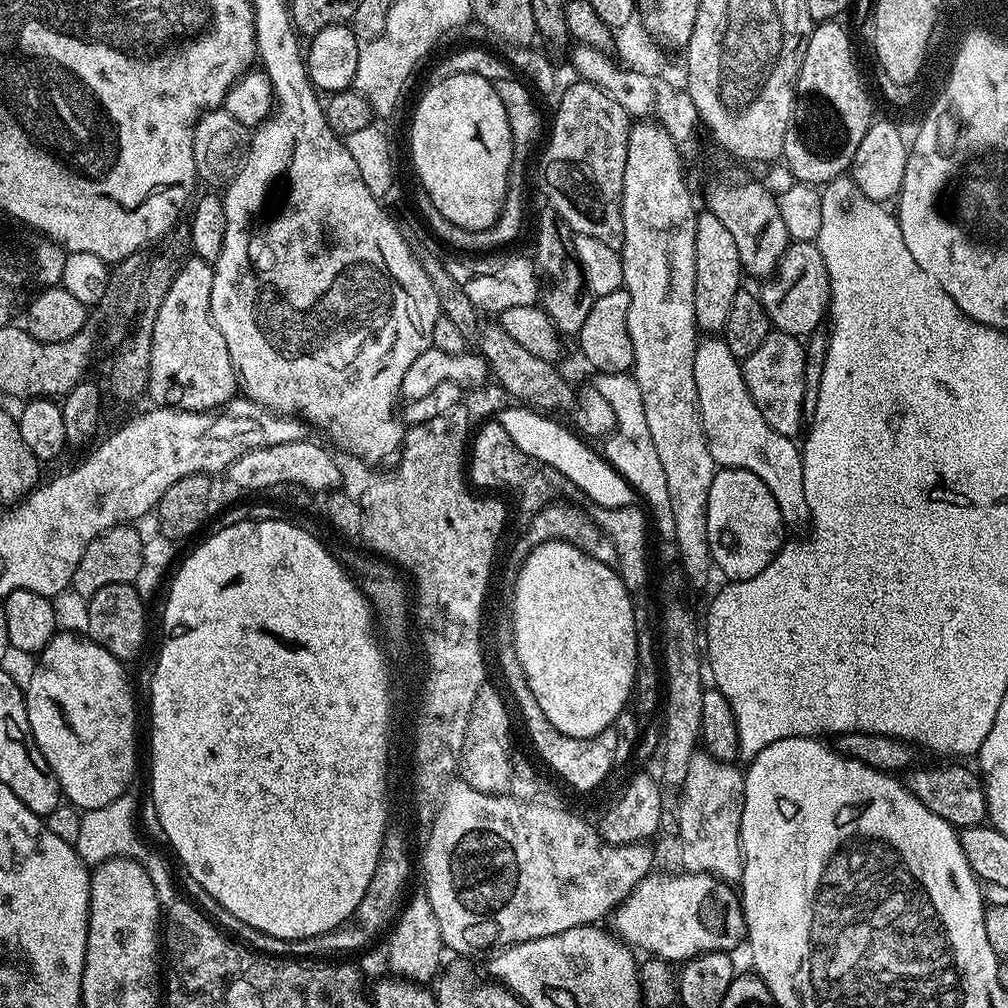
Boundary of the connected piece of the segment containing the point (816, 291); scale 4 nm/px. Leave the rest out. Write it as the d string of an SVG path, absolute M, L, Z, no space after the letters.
M808 240L793 241L785 249L777 264L774 276L769 277L758 290L760 303L767 312L769 323L781 332L797 338L806 338L817 331L822 316L827 313L831 301L829 274L825 259L817 245Z

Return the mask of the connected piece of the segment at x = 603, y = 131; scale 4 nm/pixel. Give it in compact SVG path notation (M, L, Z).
M575 82L564 93L561 91L560 105L552 120L552 133L547 133L548 145L540 156L540 180L544 183L547 207L553 208L565 225L568 224L577 236L598 238L605 246L621 249L624 246L624 219L622 198L624 197L624 175L626 174L626 150L628 135L633 121L630 115L610 94L598 86Z

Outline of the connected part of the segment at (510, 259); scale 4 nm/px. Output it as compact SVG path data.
M456 254L453 260L447 261L448 273L450 278L454 278L454 282L458 282L458 286L466 294L466 298L470 298L470 302L481 313L493 312L499 314L514 306L532 306L537 303L538 291L536 292L536 276L538 277L538 268L531 259L528 260L524 256L496 256L500 254Z

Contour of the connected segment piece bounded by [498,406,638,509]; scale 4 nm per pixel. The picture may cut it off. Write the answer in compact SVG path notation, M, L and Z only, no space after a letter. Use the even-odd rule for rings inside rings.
M526 406L507 407L498 414L498 422L506 430L506 434L510 435L514 444L518 446L523 453L531 457L537 463L545 467L554 468L564 477L568 478L578 489L582 490L592 501L596 502L603 509L624 507L626 505L635 504L638 495L628 481L614 469L606 458L599 452L594 452L579 435L574 436L568 429L564 428L560 423L550 419L553 417L544 415L539 411L530 409Z

